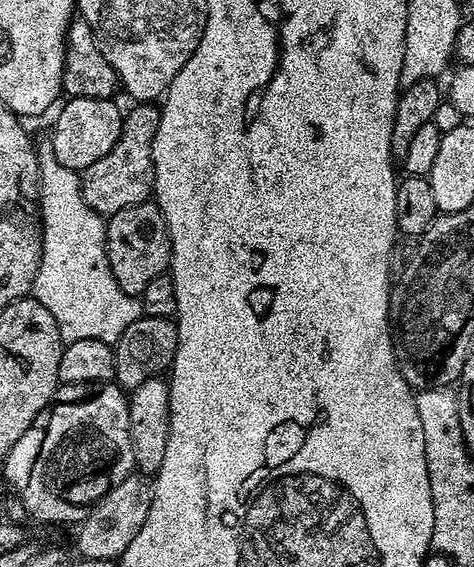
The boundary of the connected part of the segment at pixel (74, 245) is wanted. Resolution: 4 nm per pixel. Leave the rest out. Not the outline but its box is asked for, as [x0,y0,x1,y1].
[33,134,144,346]

